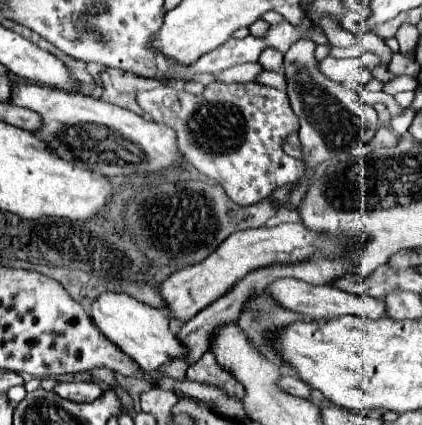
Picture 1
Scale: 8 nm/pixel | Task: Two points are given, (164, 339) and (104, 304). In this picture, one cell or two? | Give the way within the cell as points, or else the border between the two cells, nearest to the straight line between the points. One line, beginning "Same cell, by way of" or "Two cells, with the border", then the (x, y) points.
Same cell, by way of (137, 313)

